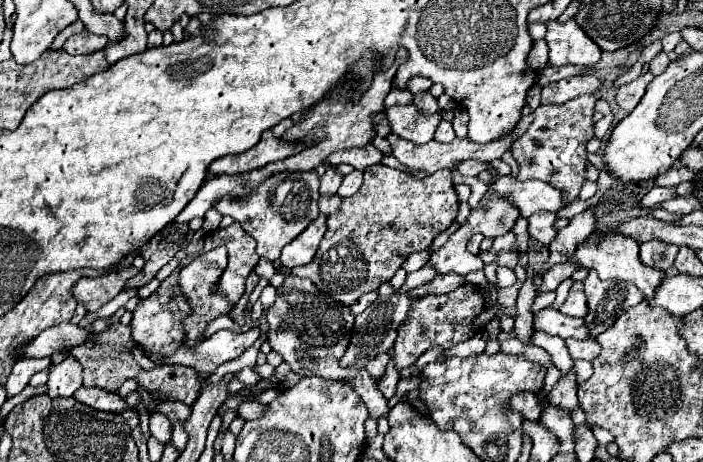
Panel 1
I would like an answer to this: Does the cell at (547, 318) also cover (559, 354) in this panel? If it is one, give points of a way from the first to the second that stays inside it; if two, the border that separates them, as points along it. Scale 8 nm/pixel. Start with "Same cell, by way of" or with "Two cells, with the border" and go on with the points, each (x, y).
Two cells, with the border (535, 330), (542, 331), (544, 333), (547, 333), (548, 335), (561, 337), (565, 340)

